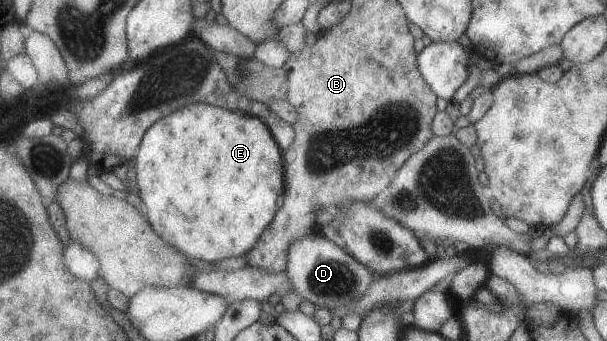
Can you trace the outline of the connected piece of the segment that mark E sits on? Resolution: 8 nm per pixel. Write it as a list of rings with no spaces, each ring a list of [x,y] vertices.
[[[196,103],[158,121],[143,138],[137,154],[137,185],[153,229],[189,258],[212,265],[246,256],[278,214],[278,195],[285,194],[285,162],[270,127],[259,118],[211,104]]]

